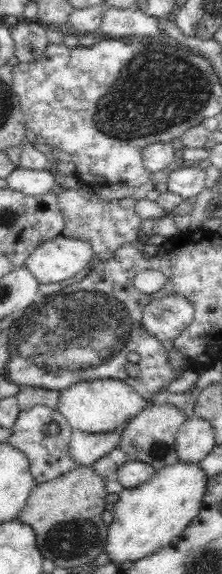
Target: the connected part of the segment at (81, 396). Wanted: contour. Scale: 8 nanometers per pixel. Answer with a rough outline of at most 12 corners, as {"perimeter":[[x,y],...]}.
{"perimeter":[[99,379],[60,390],[71,429],[106,433],[149,406],[129,384]]}

